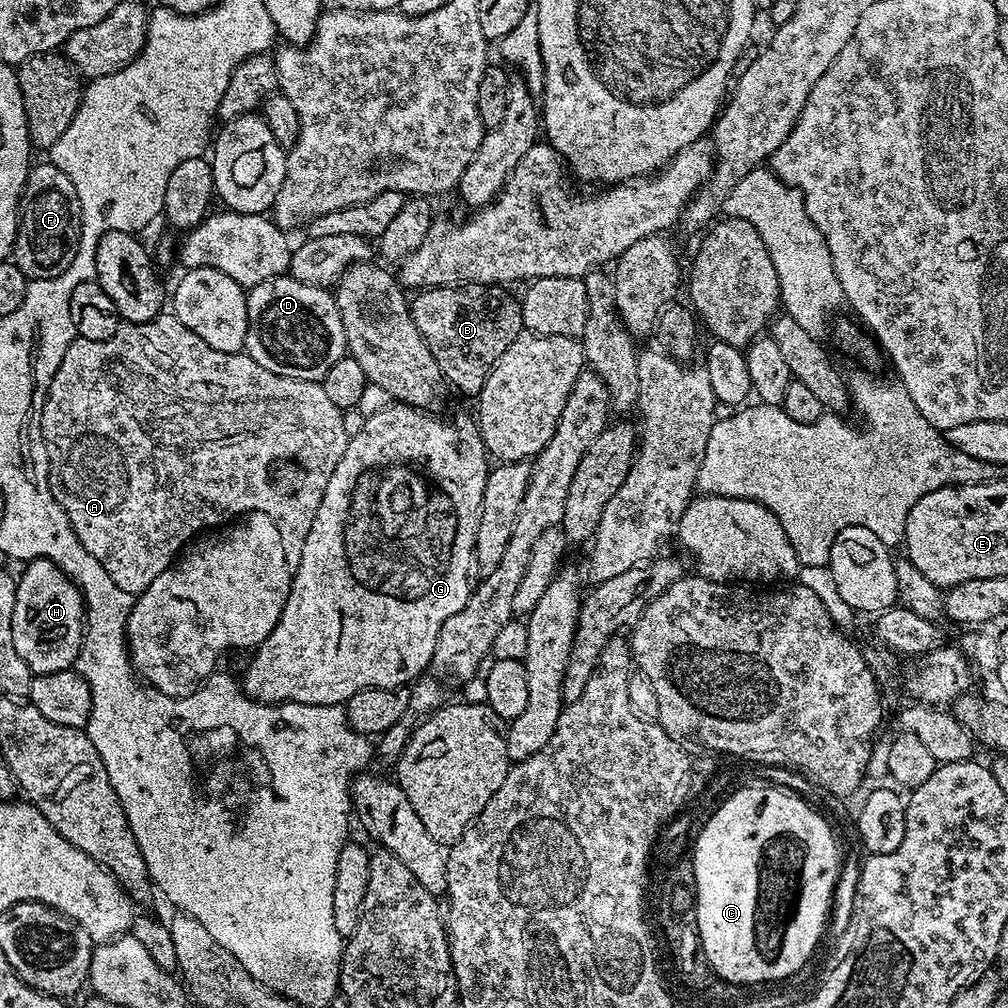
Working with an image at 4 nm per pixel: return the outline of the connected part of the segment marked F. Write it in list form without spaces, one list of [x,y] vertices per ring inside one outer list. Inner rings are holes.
[[[44,162],[29,171],[24,191],[20,193],[20,207],[18,209],[18,223],[16,226],[16,242],[14,245],[14,263],[18,270],[29,281],[34,279],[50,279],[63,270],[75,256],[76,245],[80,240],[80,208],[76,205],[76,191],[74,182],[58,166],[51,162]]]

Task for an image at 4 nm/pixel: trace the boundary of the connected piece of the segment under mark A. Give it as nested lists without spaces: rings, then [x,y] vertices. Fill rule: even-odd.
[[[156,315],[141,324],[121,323],[116,333],[105,340],[76,338],[64,352],[41,410],[42,438],[48,455],[48,485],[54,498],[62,506],[78,542],[82,542],[88,553],[102,562],[106,574],[114,578],[119,588],[133,594],[148,589],[150,582],[154,582],[158,574],[170,567],[193,537],[213,526],[223,525],[226,520],[224,512],[270,514],[270,518],[274,518],[274,526],[278,526],[278,534],[282,534],[282,554],[288,552],[286,562],[292,560],[289,568],[295,570],[302,562],[302,546],[306,546],[306,534],[310,534],[310,526],[314,522],[314,514],[318,514],[322,494],[326,494],[330,474],[334,474],[334,466],[338,466],[350,439],[350,428],[348,432],[340,417],[343,416],[341,409],[326,398],[323,383],[274,374],[266,370],[266,366],[258,366],[258,362],[243,351],[214,350],[206,346],[206,342],[202,342],[194,330],[182,326],[176,315],[167,315]]]

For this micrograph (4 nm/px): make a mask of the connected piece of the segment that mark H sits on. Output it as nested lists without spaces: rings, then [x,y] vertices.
[[[29,560],[23,565],[24,573],[19,573],[16,582],[16,597],[14,598],[14,650],[22,654],[22,662],[35,675],[50,674],[51,672],[66,672],[75,665],[80,645],[84,642],[86,627],[86,609],[84,597],[71,576],[67,576],[52,560]]]

